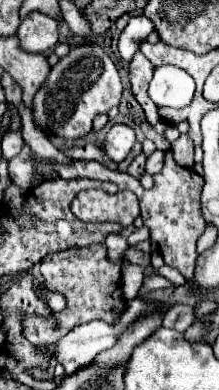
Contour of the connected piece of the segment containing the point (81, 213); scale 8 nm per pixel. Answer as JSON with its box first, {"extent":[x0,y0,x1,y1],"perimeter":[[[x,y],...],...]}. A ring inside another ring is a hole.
{"extent":[71,189,140,227],"perimeter":[[[91,189],[81,191],[73,199],[71,206],[73,212],[80,221],[100,221],[100,223],[120,223],[122,227],[128,227],[134,223],[134,219],[140,215],[138,199],[132,191],[118,191],[116,195],[108,195],[106,191]]]}

